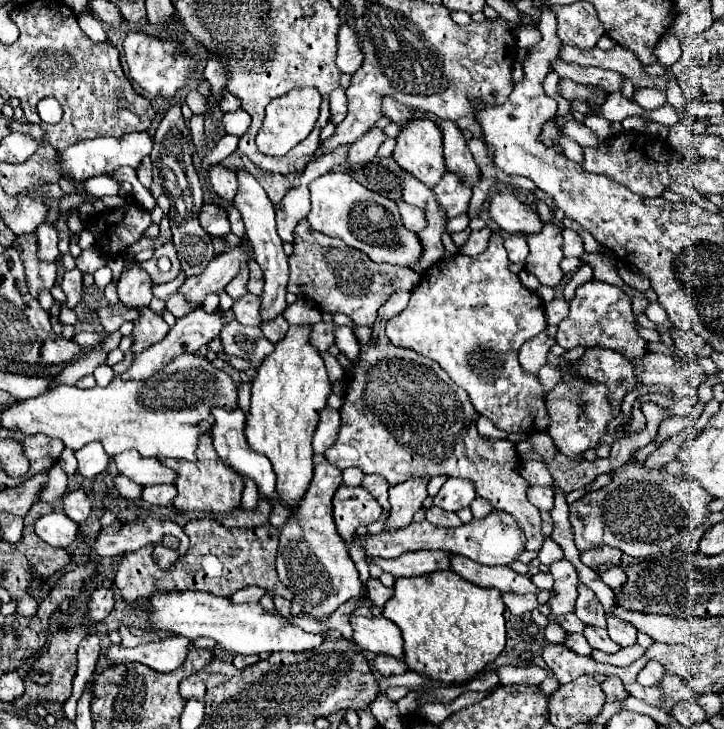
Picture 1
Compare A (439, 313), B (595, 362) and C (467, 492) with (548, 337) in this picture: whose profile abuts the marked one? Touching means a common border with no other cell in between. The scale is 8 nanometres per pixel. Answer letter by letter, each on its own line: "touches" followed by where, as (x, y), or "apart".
A: touches (523, 345)
B: apart
C: apart

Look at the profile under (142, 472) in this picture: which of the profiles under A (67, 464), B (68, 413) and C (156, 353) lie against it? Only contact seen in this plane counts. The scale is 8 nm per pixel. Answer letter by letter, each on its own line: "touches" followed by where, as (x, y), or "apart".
A: apart
B: touches (135, 452)
C: apart

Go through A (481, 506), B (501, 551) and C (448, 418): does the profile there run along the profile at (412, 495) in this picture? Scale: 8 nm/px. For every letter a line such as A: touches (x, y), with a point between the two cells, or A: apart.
A: apart
B: touches (398, 527)
C: touches (411, 477)

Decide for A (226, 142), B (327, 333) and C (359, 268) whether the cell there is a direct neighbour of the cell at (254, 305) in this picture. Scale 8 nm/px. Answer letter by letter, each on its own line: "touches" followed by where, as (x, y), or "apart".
A: apart
B: apart
C: apart

